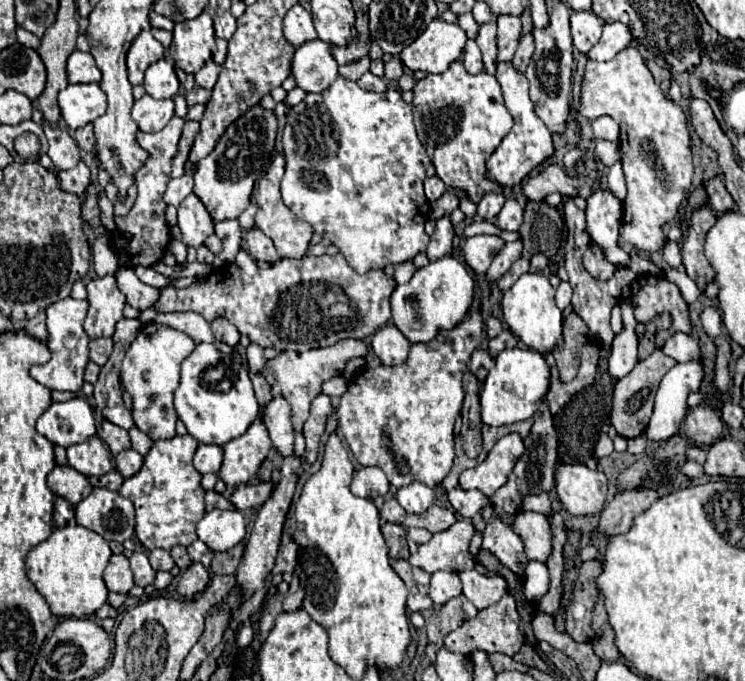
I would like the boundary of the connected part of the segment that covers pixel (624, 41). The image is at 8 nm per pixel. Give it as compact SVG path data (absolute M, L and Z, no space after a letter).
M608 23L608 25L604 25L602 39L588 53L588 59L610 61L616 53L620 53L622 49L626 49L632 43L632 39L634 39L634 35L630 33L630 27L628 25Z

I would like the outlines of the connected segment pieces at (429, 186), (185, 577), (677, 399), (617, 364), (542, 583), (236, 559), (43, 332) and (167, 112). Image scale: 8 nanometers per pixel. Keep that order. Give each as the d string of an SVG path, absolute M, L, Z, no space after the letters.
M428 177L428 179L424 181L424 191L426 191L428 201L432 203L432 201L436 201L436 199L446 191L446 185L442 183L440 177Z
M192 563L188 569L184 569L178 577L178 585L176 591L184 597L192 597L196 593L200 593L210 581L210 573L202 563Z
M702 361L676 363L662 379L654 413L644 431L648 441L664 441L674 435L680 427L680 421L686 415L686 397L690 391L696 391L704 379Z
M622 301L620 309L622 309L622 319L624 319L624 331L614 337L612 355L608 359L608 371L614 379L626 377L638 363L638 359L636 359L638 337L634 333L634 325L636 325L634 311L632 311L632 305L626 301Z
M530 561L524 571L524 595L530 601L538 601L548 589L548 567L538 561Z
M238 543L236 547L228 551L216 551L212 557L212 573L214 575L236 575L242 557L244 557L244 543Z
M40 309L38 315L26 323L24 329L26 329L26 333L30 333L32 337L36 337L36 339L40 339L42 343L46 343L46 339L48 339L48 329L46 329L46 309Z
M144 95L132 107L132 119L136 121L138 129L146 131L146 133L164 129L172 117L174 117L174 101L172 99L158 101L150 95Z

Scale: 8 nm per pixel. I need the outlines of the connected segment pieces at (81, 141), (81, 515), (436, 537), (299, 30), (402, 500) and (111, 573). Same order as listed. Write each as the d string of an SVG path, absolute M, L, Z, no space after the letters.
M88 123L86 127L80 127L80 129L76 129L76 133L74 133L74 139L76 139L76 143L78 143L78 147L80 147L80 149L84 149L84 151L94 151L94 147L96 147L94 125L92 125L92 123Z
M96 487L76 505L76 521L102 535L106 541L124 543L134 535L134 505L106 487Z
M460 519L460 521L456 521L450 529L440 531L440 533L434 533L428 543L420 545L418 551L410 555L408 561L410 561L412 567L424 569L424 571L428 571L428 573L436 573L436 571L440 571L440 569L444 569L444 571L454 571L454 573L462 573L462 571L474 569L476 559L474 559L474 555L470 553L472 535L474 535L474 525L472 525L468 519Z
M294 5L286 13L286 17L284 17L284 37L294 47L304 45L306 41L314 41L316 39L312 17L310 17L310 13L304 7Z
M412 483L404 489L398 489L398 503L406 509L406 513L426 513L430 505L434 505L434 493L422 483Z
M124 555L110 557L110 563L104 571L104 583L106 583L108 591L114 591L114 593L128 593L134 587L132 571L130 571L128 559Z

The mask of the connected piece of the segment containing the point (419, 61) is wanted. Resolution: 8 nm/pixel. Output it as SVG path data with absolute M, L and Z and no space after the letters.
M436 17L428 29L400 53L400 59L410 71L444 73L450 63L462 57L466 41L466 31L460 25Z

